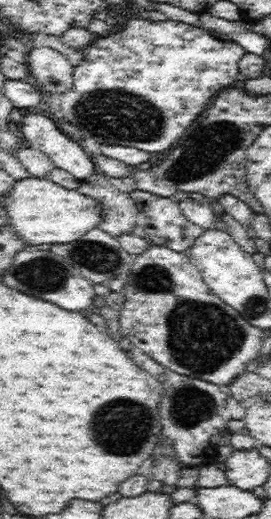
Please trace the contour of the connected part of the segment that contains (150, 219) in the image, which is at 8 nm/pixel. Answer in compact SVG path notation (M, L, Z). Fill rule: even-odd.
M139 189L128 192L128 195L135 201L138 208L138 224L147 233L150 244L164 246L180 253L187 253L193 241L200 234L203 234L203 228L187 220L177 198L151 194Z

